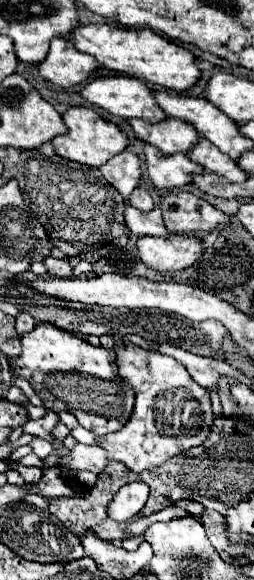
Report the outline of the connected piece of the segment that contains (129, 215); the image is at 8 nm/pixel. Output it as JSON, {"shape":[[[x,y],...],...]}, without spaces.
{"shape":[[[126,200],[124,222],[138,236],[168,236],[170,234],[166,232],[162,212],[156,206],[152,208],[152,212],[140,212],[138,208],[132,208],[132,204]]]}

